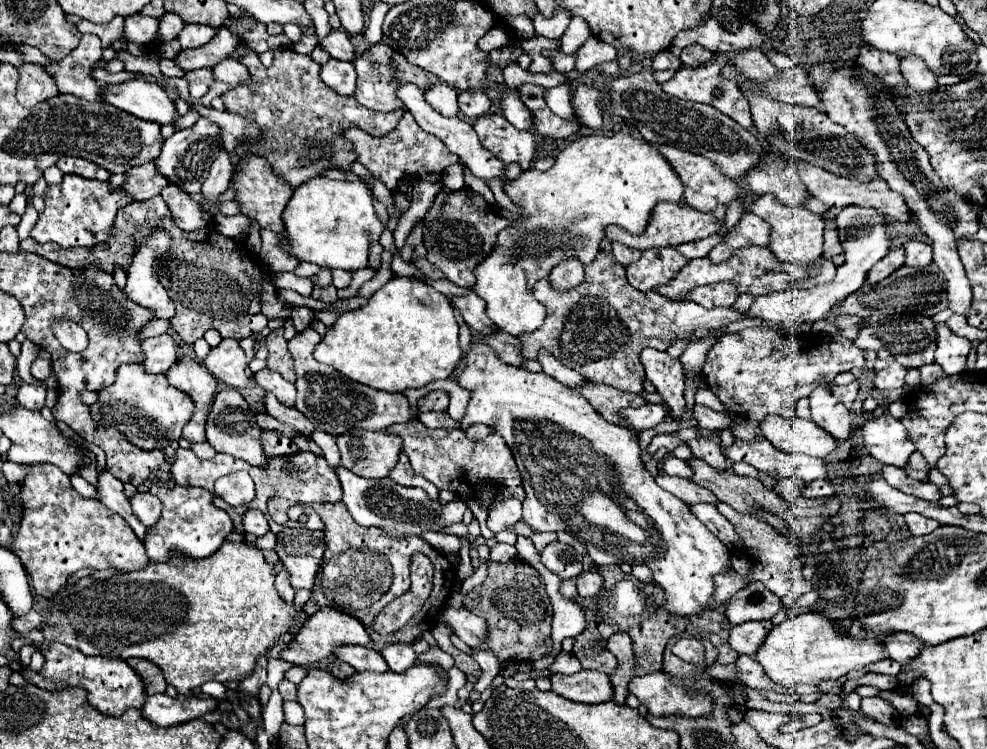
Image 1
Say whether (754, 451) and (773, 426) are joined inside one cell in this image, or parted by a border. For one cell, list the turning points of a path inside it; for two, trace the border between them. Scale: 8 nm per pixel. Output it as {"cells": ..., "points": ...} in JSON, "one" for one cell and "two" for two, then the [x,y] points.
{"cells":"two","points":[[760,434],[764,436],[764,438],[768,440],[768,442],[770,442],[772,446],[774,446],[774,448],[781,450]]}

